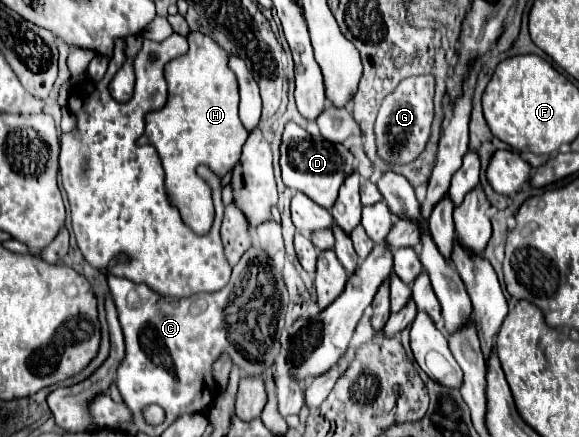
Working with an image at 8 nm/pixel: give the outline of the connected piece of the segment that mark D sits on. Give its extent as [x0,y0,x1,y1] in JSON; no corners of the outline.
[280,121,354,209]

